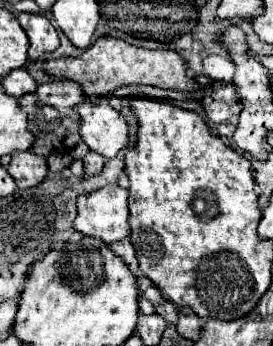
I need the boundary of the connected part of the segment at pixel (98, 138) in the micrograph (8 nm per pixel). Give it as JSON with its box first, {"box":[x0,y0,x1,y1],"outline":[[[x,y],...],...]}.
{"box":[77,97,127,159],"outline":[[[99,97],[95,103],[81,103],[77,113],[81,117],[81,139],[91,151],[111,159],[127,145],[127,123],[105,97]]]}

